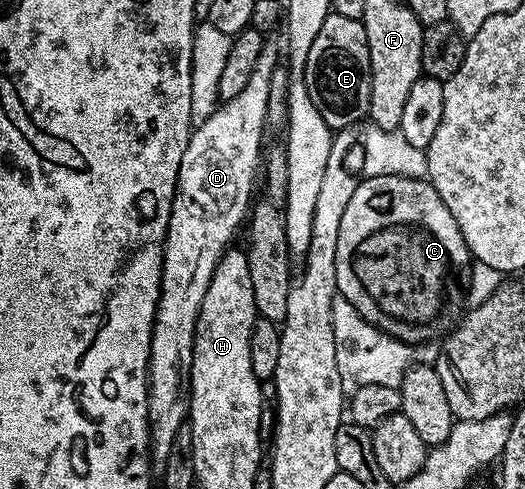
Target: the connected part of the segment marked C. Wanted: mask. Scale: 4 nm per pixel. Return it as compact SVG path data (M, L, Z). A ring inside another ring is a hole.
M377 175L376 177L363 177L356 184L353 196L345 206L345 215L341 215L341 232L337 234L337 293L349 303L353 303L353 307L357 307L359 314L370 325L375 325L384 333L412 347L420 346L425 341L442 338L448 326L456 320L455 312L458 311L459 304L463 301L463 288L471 281L471 265L473 266L473 258L465 243L465 235L461 235L461 227L457 227L457 219L449 215L449 207L441 203L441 195L437 195L430 181L422 176Z

